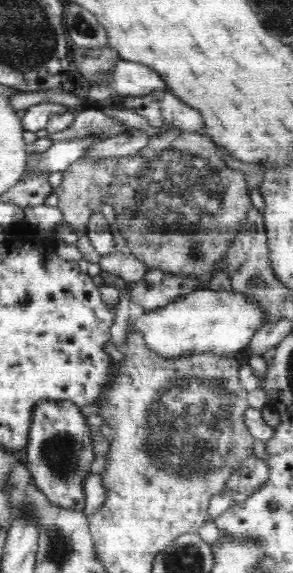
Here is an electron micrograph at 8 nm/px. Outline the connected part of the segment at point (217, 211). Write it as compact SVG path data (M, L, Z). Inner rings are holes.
M167 130L153 136L147 146L133 156L111 157L97 162L84 156L62 171L62 182L54 192L66 227L77 235L87 233L91 214L101 212L103 204L109 204L116 213L113 222L117 222L123 233L129 252L142 260L149 270L195 277L203 286L222 263L230 242L246 222L249 208L253 208L243 173L231 167L230 160L223 158L223 151L209 136L183 130ZM128 209L132 209L131 220L121 214Z

